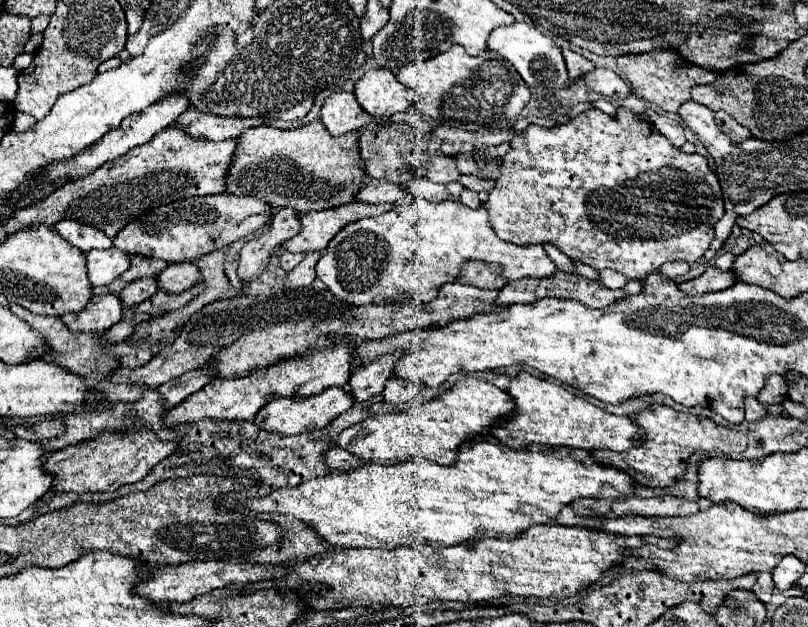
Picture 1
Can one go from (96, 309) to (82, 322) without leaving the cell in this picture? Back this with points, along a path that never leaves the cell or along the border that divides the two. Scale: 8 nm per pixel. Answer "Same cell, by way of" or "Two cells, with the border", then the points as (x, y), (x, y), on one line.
Same cell, by way of (89, 315)

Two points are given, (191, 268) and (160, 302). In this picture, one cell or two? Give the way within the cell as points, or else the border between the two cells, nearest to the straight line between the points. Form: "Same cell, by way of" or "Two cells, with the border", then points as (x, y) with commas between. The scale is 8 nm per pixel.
Two cells, with the border (160, 290), (165, 290), (167, 293), (179, 294), (183, 293), (183, 291), (190, 289), (191, 287), (193, 287), (193, 285), (196, 285), (200, 282)

